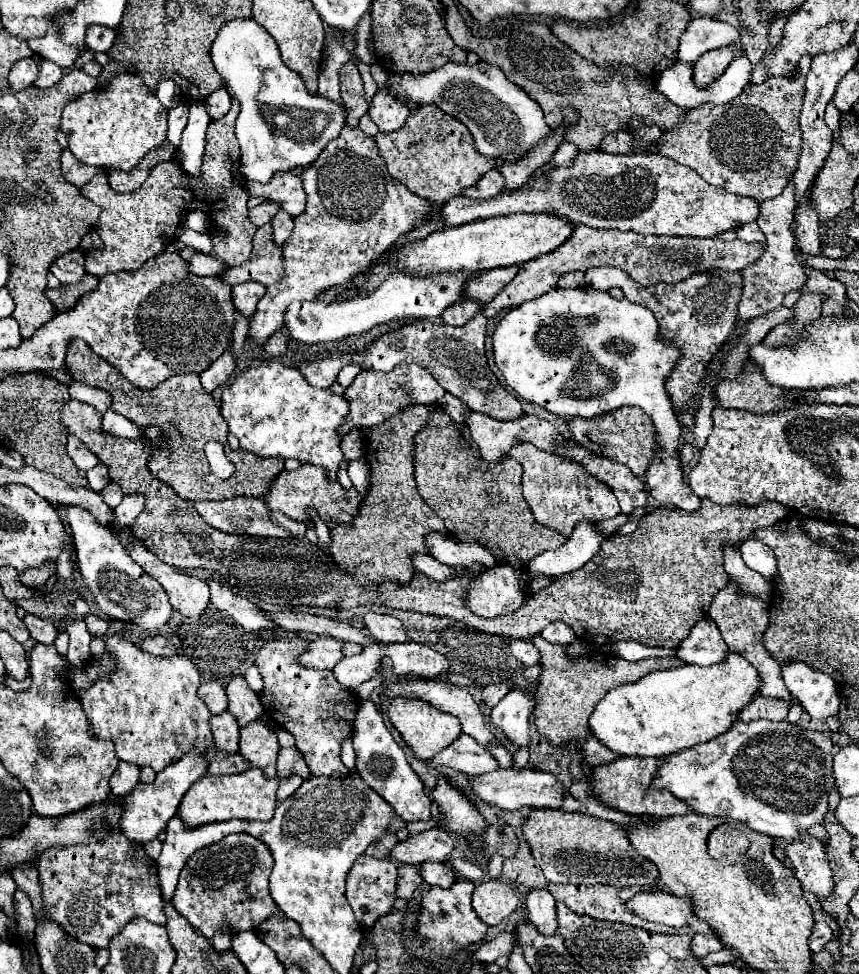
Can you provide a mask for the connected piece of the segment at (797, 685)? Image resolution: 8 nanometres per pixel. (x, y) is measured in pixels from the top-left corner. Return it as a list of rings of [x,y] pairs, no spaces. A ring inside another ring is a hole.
[[[794,661],[782,667],[782,677],[786,681],[788,691],[816,719],[826,719],[832,715],[832,709],[838,709],[840,697],[836,683],[830,675],[812,669],[802,661]],[[824,711],[828,713],[822,715]]]

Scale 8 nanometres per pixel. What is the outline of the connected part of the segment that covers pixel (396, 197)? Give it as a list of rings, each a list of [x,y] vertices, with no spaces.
[[[344,127],[336,141],[330,141],[320,153],[320,157],[302,173],[302,183],[308,195],[306,211],[294,219],[294,233],[288,237],[282,249],[284,259],[284,273],[276,285],[270,285],[264,297],[258,301],[258,309],[252,315],[250,337],[256,343],[268,341],[268,337],[284,327],[284,313],[292,301],[306,299],[314,301],[322,291],[330,289],[332,285],[342,285],[358,275],[358,271],[366,269],[372,261],[376,261],[384,251],[388,251],[404,233],[422,225],[424,217],[428,215],[430,203],[420,201],[414,193],[410,193],[402,183],[394,181],[388,175],[384,159],[378,153],[376,143],[364,135],[360,129]]]

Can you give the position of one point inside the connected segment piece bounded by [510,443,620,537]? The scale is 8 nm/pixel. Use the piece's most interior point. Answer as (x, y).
(559, 493)

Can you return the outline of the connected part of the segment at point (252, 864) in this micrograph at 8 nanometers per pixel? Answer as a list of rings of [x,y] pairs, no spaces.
[[[244,833],[228,835],[188,859],[180,873],[172,905],[206,939],[214,937],[214,933],[236,935],[238,931],[254,929],[278,911],[268,891],[272,865],[272,855],[260,839]]]

